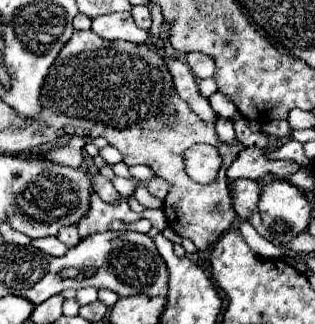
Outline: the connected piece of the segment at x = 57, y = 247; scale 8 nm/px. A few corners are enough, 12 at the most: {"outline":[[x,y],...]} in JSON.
{"outline":[[57,237],[33,239],[33,247],[49,255],[65,255]]}

